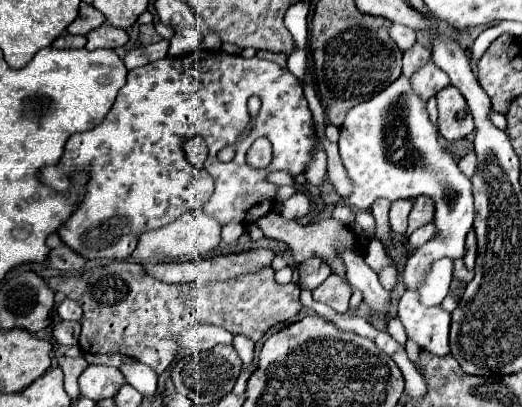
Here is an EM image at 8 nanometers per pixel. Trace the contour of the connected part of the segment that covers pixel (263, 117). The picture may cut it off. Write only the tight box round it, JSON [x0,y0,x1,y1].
[37,51,313,259]

